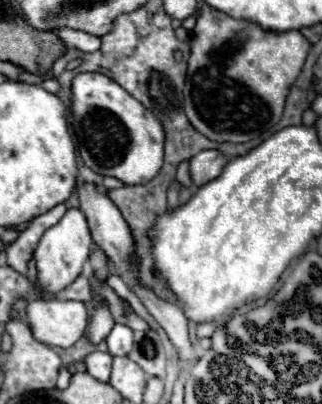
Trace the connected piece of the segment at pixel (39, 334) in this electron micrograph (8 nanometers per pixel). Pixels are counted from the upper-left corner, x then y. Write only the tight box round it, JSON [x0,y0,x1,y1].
[27,298,89,348]

